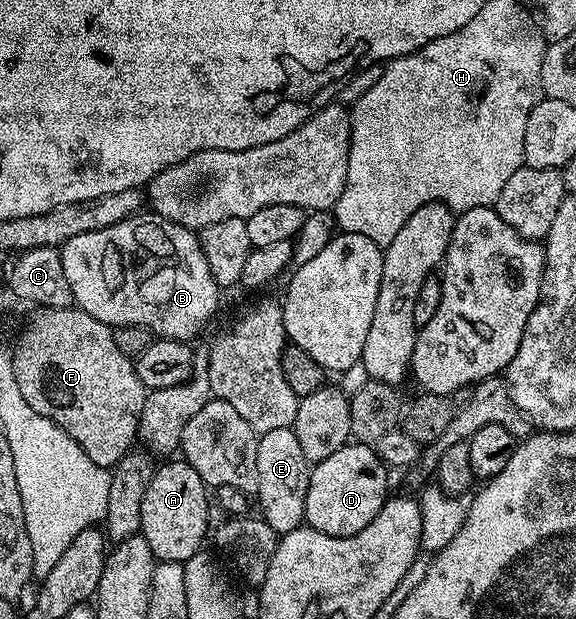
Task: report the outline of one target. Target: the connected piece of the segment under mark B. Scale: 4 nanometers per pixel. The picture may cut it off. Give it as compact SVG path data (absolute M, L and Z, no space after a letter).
M132 214L126 220L117 222L105 230L93 230L89 234L77 234L77 238L69 238L69 242L63 244L59 257L61 258L61 266L65 266L65 279L69 281L69 290L73 290L73 298L78 307L85 309L89 314L93 314L93 318L111 325L112 329L121 326L145 326L149 331L154 332L156 337L164 340L194 341L194 336L210 322L211 315L219 308L220 286L213 278L213 274L209 274L209 264L205 262L205 256L199 245L199 237L192 229L174 224L154 214L143 215Z

